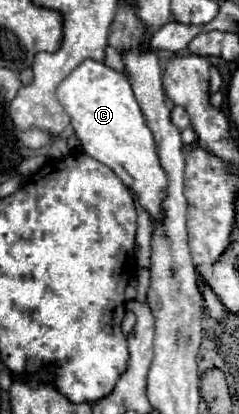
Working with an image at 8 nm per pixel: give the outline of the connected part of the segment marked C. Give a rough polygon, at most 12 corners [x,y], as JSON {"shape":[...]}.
{"shape":[[85,60],[59,84],[83,152],[159,220],[167,176],[127,76]]}

